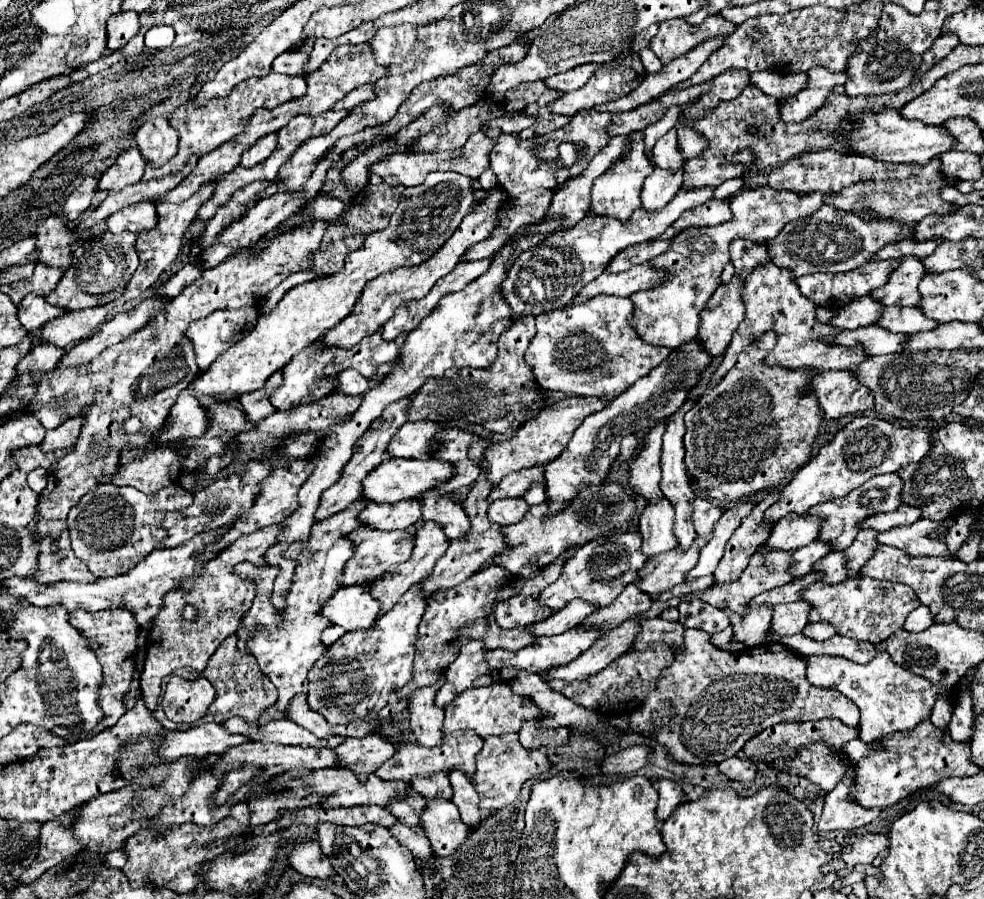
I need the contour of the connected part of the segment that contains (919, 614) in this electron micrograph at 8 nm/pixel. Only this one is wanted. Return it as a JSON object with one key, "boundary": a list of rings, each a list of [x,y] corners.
{"boundary":[[[919,606],[907,616],[907,620],[903,624],[903,630],[921,632],[921,630],[927,630],[931,624],[933,624],[933,620],[929,620],[929,608],[927,606]]]}

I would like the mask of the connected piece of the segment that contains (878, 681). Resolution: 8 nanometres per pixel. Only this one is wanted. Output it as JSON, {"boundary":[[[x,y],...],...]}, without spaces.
{"boundary":[[[879,650],[869,664],[847,664],[841,656],[799,656],[807,664],[807,680],[817,688],[831,688],[847,696],[861,710],[859,738],[873,742],[891,732],[909,732],[923,720],[929,720],[935,700],[945,694],[943,686],[931,684],[927,678],[901,668],[885,650]]]}

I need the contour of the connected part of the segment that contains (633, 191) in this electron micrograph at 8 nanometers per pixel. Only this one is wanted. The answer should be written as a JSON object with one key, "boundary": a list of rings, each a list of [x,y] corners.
{"boundary":[[[643,132],[633,134],[635,140],[631,140],[631,148],[627,148],[627,156],[615,164],[615,168],[609,168],[603,176],[599,176],[593,184],[593,200],[591,210],[601,216],[613,216],[621,222],[625,222],[639,206],[639,192],[643,188],[643,180],[653,172],[653,164],[649,162],[645,150],[643,150]]]}

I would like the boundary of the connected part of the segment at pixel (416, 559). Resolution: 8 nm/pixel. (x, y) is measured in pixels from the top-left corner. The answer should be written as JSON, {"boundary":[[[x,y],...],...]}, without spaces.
{"boundary":[[[425,522],[425,526],[417,532],[417,540],[415,540],[415,548],[413,548],[411,558],[409,558],[405,564],[397,564],[397,566],[391,568],[389,572],[385,572],[385,576],[379,578],[379,580],[371,586],[371,596],[381,602],[381,612],[383,612],[383,614],[385,614],[387,610],[391,610],[391,608],[397,604],[397,600],[399,600],[413,584],[421,582],[423,578],[427,578],[427,576],[433,572],[435,562],[443,556],[443,552],[447,550],[447,546],[449,546],[449,540],[447,540],[443,528],[441,528],[439,524],[435,524],[435,522]]]}

